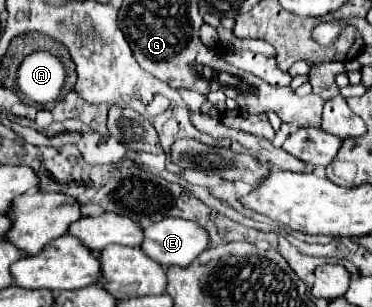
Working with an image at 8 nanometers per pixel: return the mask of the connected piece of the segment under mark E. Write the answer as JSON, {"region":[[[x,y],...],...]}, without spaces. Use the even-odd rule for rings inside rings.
{"region":[[[168,217],[144,229],[142,251],[162,267],[188,267],[208,247],[208,231],[188,219]]]}

